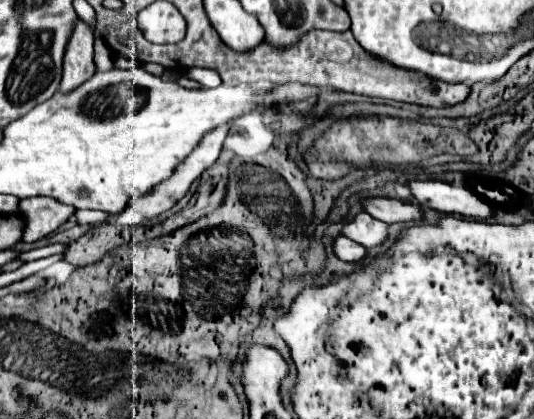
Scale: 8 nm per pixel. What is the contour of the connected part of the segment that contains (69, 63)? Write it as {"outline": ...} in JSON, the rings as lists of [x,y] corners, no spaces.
{"outline":[[[78,19],[66,45],[60,91],[72,91],[96,73],[96,65],[92,59],[92,45],[94,45],[94,33],[90,25]]]}

